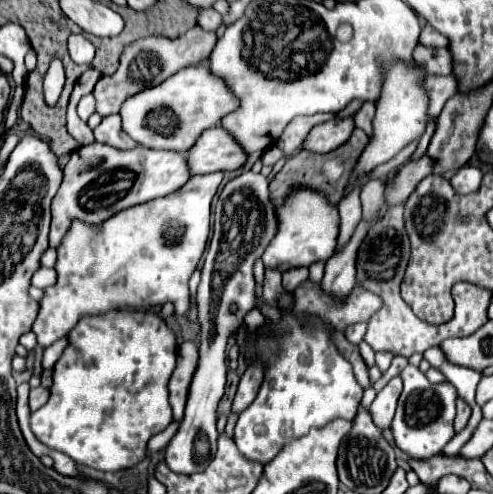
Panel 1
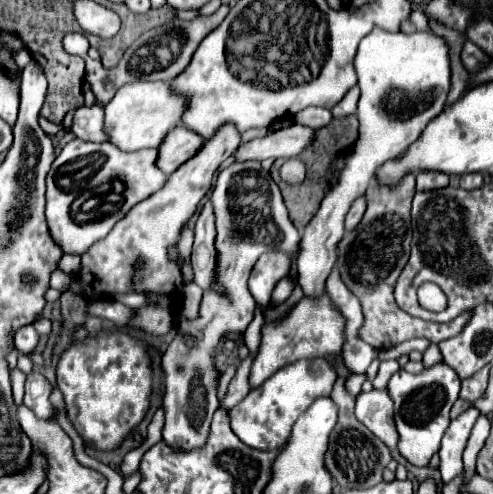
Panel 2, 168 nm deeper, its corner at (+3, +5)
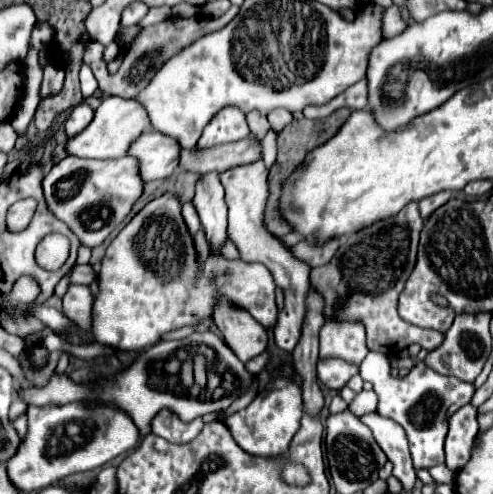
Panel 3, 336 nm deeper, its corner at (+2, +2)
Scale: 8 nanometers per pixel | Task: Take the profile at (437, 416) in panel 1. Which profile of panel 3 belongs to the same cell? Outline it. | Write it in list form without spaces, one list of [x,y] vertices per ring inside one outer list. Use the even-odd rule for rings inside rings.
[[[367,353],[361,363],[361,377],[363,381],[373,383],[373,391],[379,397],[377,413],[381,417],[393,419],[399,423],[409,439],[409,449],[413,455],[415,469],[429,469],[433,465],[443,463],[443,443],[449,429],[449,417],[463,405],[467,405],[475,393],[473,383],[459,381],[457,377],[439,375],[433,369],[425,367],[423,361],[415,361],[413,369],[405,377],[393,377],[389,373],[389,365],[385,355],[381,353]]]

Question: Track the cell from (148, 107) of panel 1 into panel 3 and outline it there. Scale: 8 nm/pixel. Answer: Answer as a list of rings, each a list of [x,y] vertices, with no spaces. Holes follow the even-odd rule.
[[[105,97],[97,107],[93,121],[85,127],[85,131],[67,139],[65,153],[77,155],[81,159],[117,159],[127,155],[129,143],[135,141],[147,129],[149,129],[149,117],[137,101],[121,97]]]

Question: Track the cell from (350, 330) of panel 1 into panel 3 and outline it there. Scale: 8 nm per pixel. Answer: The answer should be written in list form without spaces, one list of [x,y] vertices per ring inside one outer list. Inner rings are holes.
[[[323,359],[321,363],[317,363],[319,381],[329,389],[337,389],[339,391],[357,373],[359,373],[359,365],[349,363],[345,359]]]

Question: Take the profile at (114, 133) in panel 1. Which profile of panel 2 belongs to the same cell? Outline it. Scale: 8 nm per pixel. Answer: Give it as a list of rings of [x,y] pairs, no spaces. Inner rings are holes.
[[[100,106],[78,108],[70,130],[76,138],[88,142],[108,142],[108,134],[104,132],[104,108]]]

